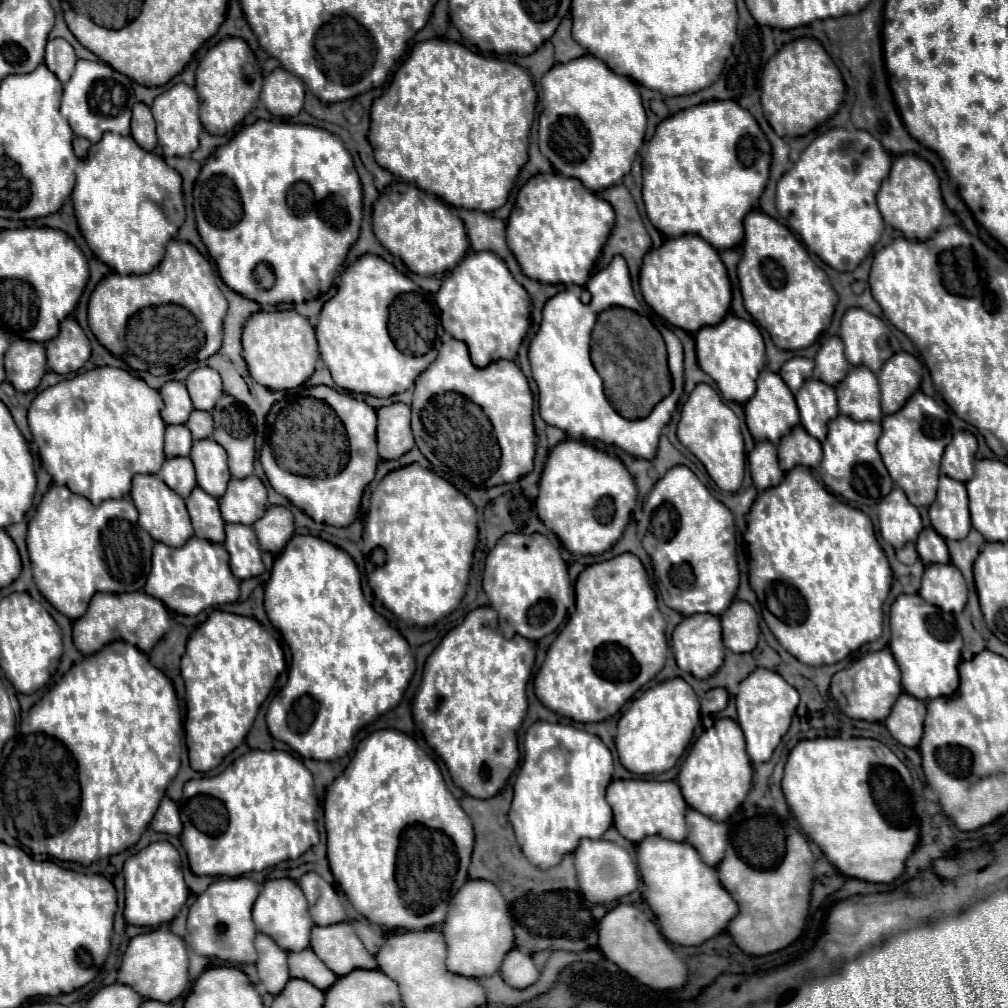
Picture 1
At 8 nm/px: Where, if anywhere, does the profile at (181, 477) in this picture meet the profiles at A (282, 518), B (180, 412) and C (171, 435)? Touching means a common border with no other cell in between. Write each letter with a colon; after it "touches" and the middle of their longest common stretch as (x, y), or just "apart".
A: apart
B: apart
C: touches (177, 456)

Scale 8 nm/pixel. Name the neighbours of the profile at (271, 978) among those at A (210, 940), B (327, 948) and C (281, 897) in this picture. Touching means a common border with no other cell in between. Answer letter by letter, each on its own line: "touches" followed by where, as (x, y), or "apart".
A: touches (255, 948)
B: apart
C: touches (275, 941)

